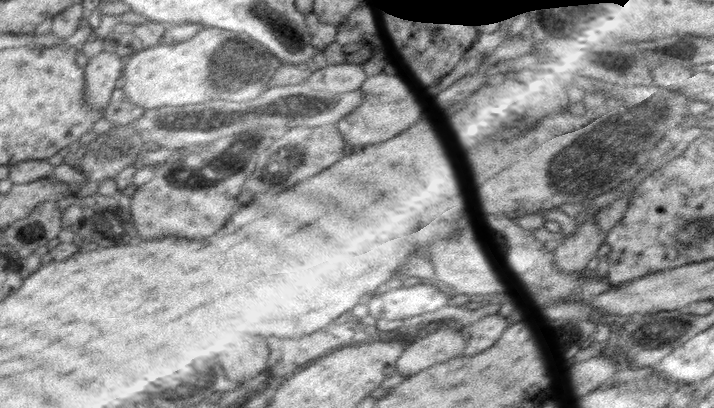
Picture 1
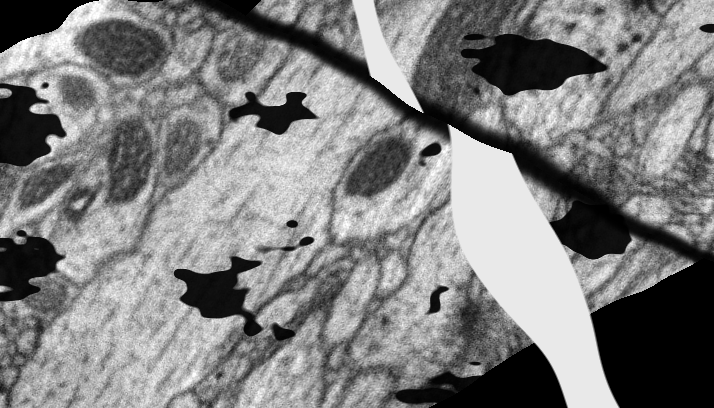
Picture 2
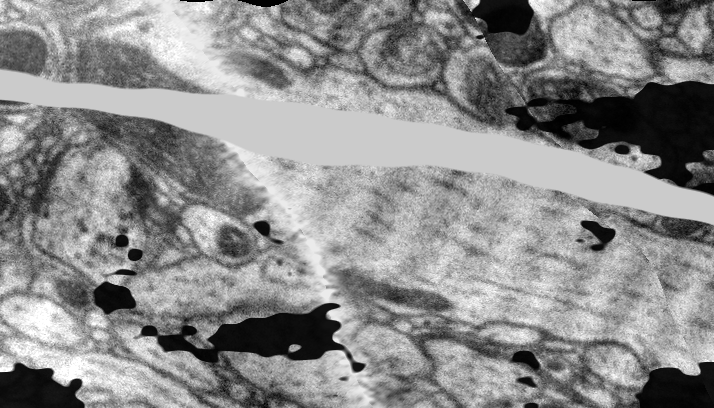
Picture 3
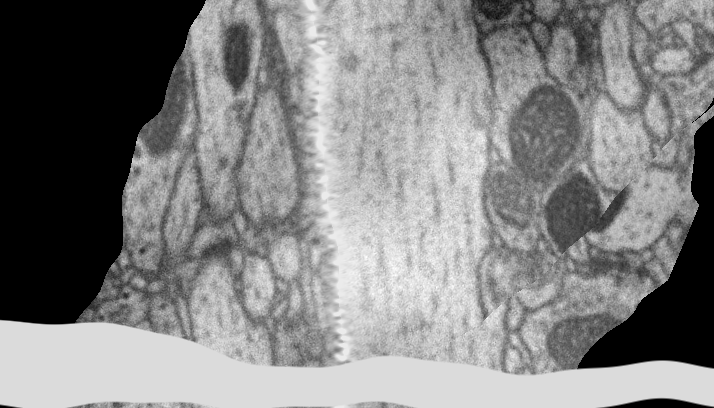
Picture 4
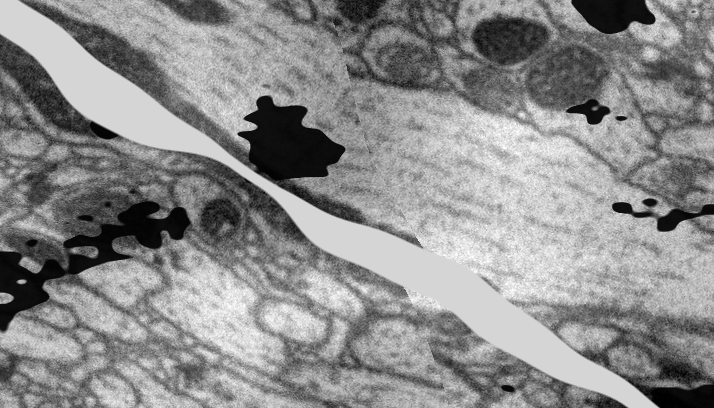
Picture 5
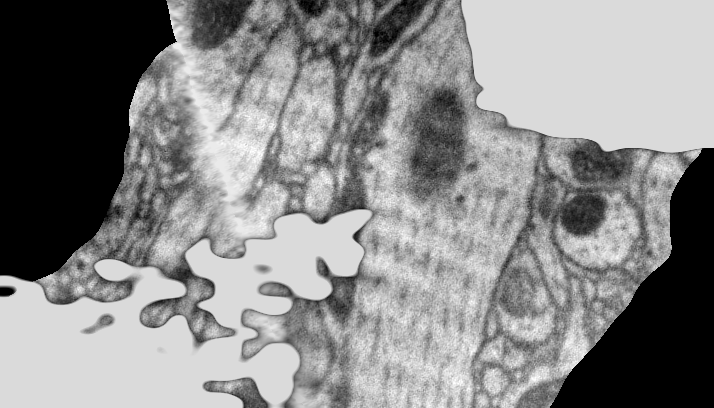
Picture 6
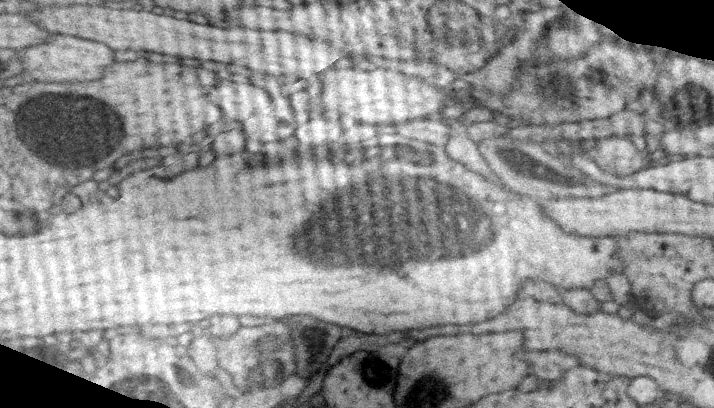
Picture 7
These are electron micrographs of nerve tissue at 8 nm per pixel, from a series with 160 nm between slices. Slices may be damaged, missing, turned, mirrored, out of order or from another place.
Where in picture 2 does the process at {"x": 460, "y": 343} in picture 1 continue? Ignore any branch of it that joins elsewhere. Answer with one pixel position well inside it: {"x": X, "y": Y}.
{"x": 348, "y": 310}

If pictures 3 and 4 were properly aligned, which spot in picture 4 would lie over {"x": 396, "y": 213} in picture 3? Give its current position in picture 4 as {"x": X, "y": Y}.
{"x": 404, "y": 234}

